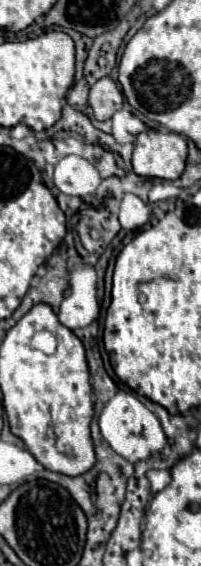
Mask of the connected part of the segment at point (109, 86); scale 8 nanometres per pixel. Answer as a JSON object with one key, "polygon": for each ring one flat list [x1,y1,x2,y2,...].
{"polygon":[[103,77,91,87,89,105,97,121,107,121,115,111,123,107,123,93,113,79]]}

